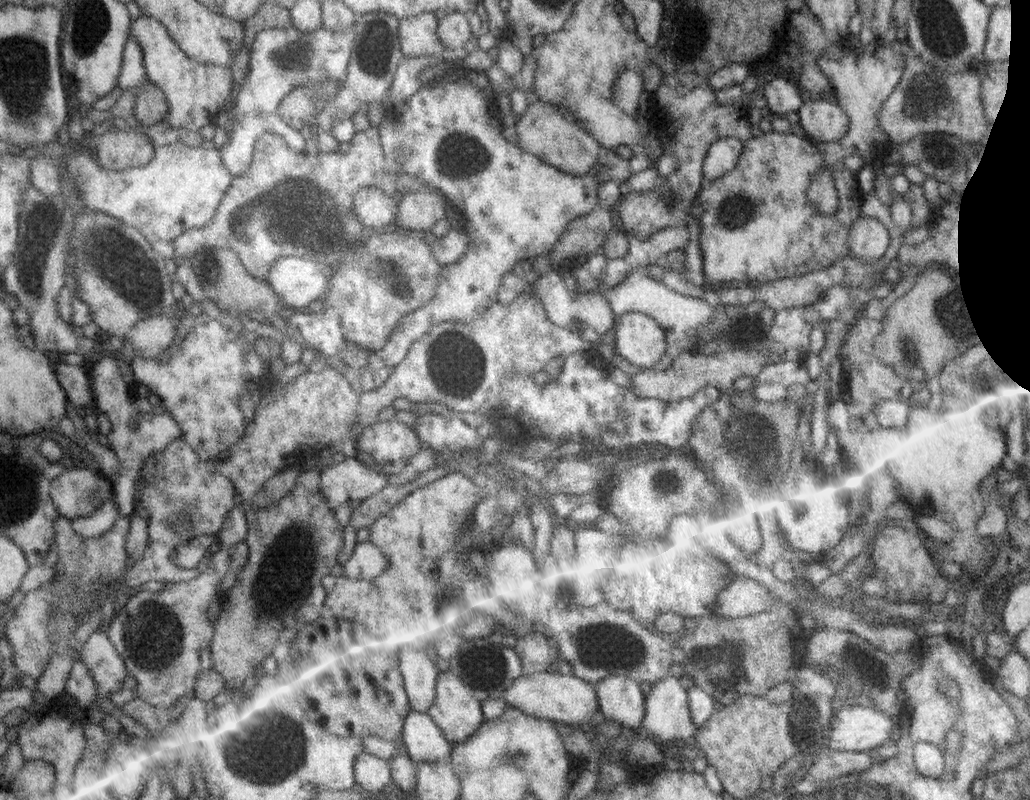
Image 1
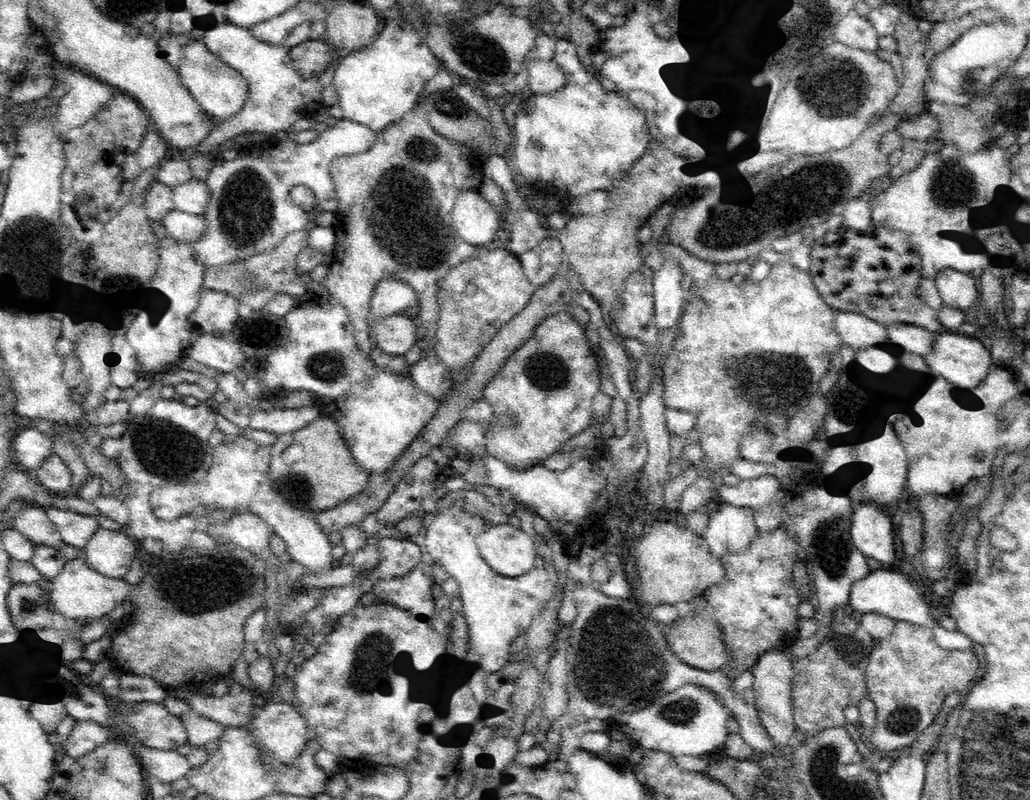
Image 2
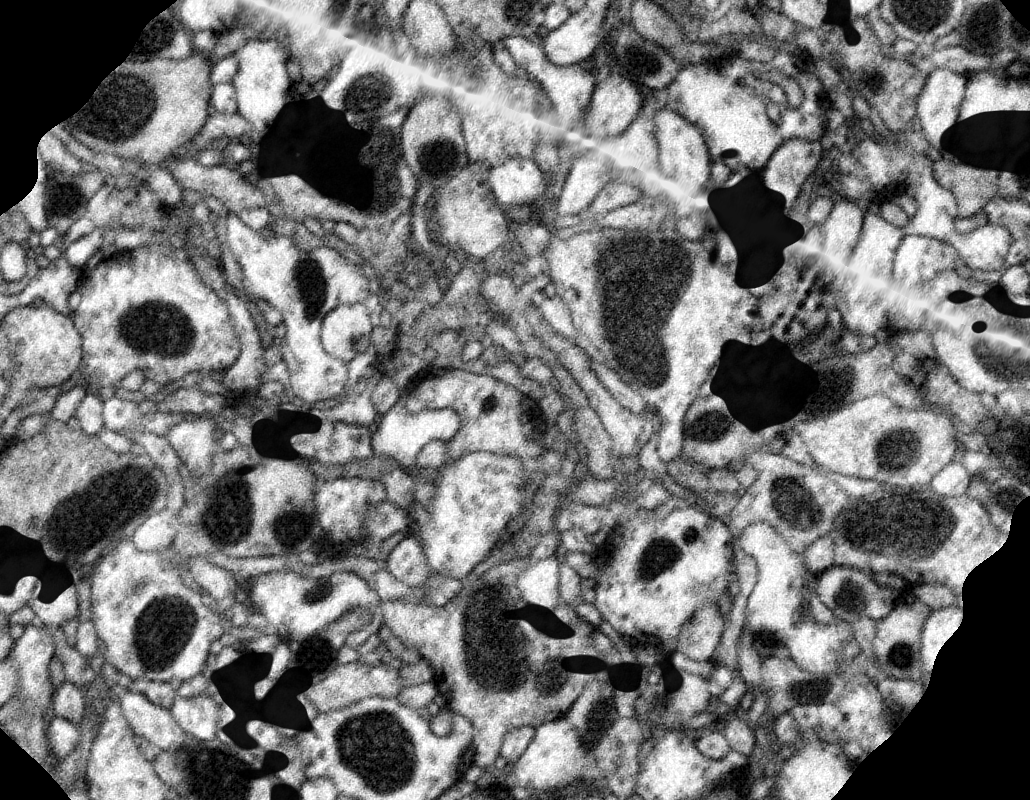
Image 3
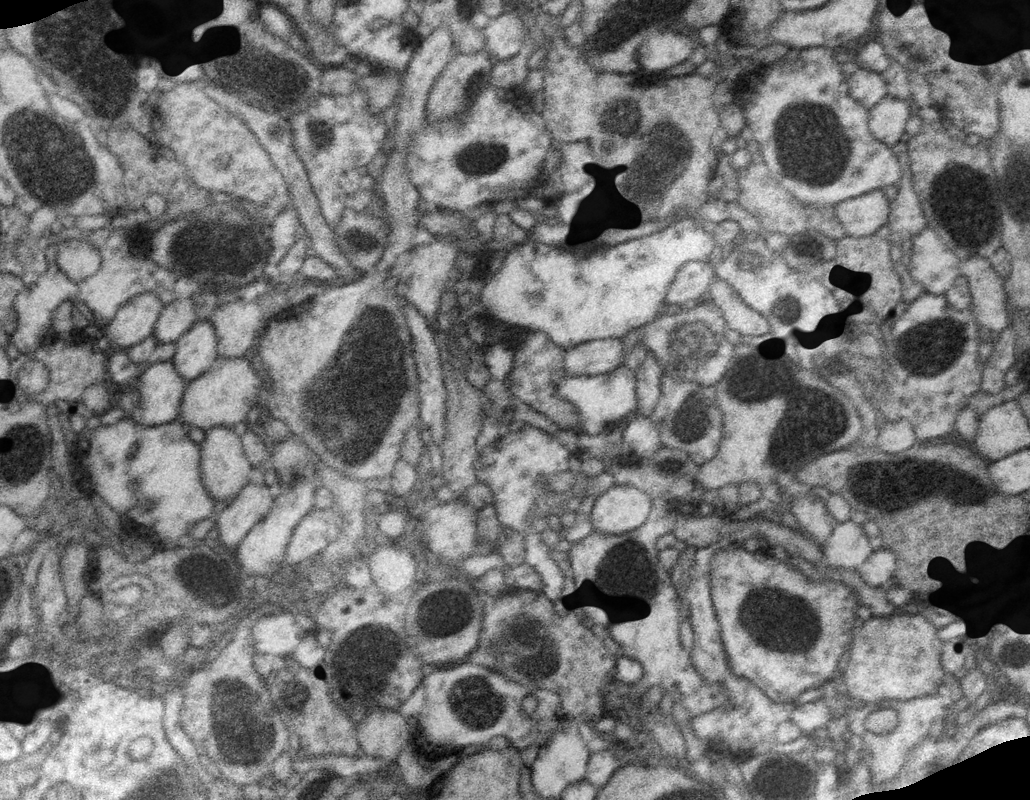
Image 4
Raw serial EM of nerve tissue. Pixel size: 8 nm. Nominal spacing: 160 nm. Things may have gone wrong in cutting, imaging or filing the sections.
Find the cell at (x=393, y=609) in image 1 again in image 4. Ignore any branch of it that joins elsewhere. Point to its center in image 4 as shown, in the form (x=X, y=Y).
(x=343, y=375)

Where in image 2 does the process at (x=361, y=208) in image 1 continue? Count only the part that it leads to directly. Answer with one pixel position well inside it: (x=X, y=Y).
(x=390, y=296)

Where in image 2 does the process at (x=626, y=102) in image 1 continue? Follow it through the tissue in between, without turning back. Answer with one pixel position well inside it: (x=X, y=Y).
(x=246, y=531)

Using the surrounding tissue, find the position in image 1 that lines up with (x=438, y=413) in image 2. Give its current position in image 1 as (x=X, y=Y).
(x=505, y=258)

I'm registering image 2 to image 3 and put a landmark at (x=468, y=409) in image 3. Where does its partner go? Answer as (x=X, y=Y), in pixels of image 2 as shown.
(x=542, y=411)

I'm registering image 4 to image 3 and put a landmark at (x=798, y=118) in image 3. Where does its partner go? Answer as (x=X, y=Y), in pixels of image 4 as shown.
(x=110, y=446)

